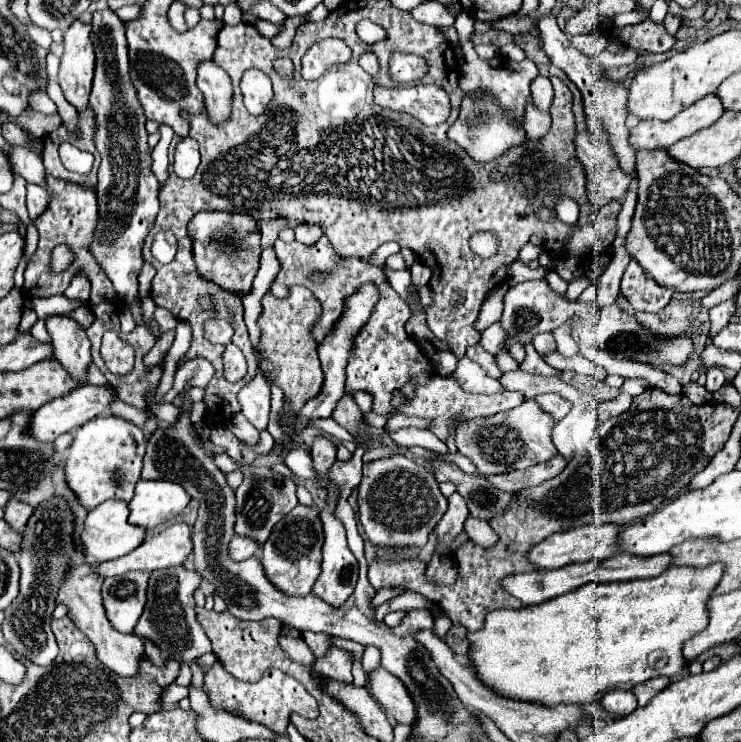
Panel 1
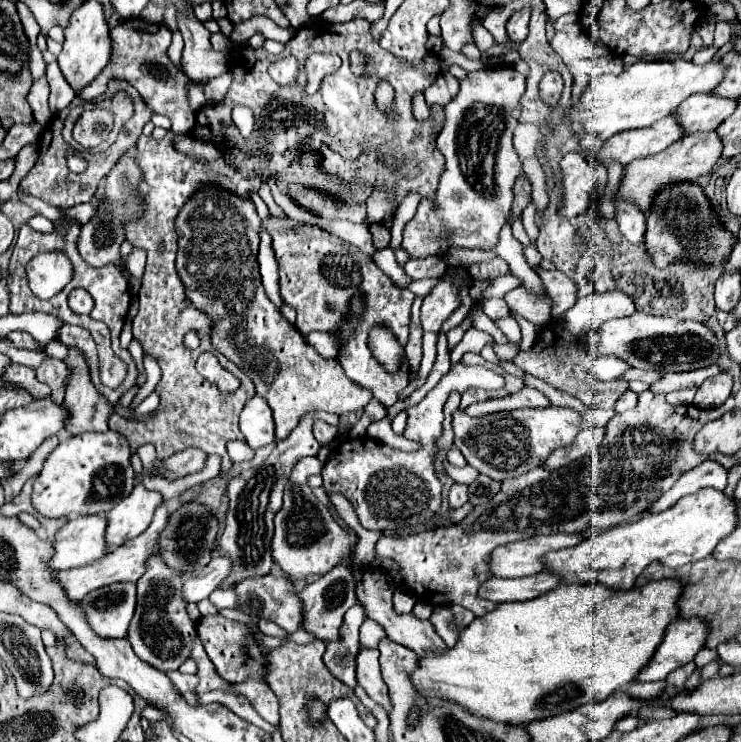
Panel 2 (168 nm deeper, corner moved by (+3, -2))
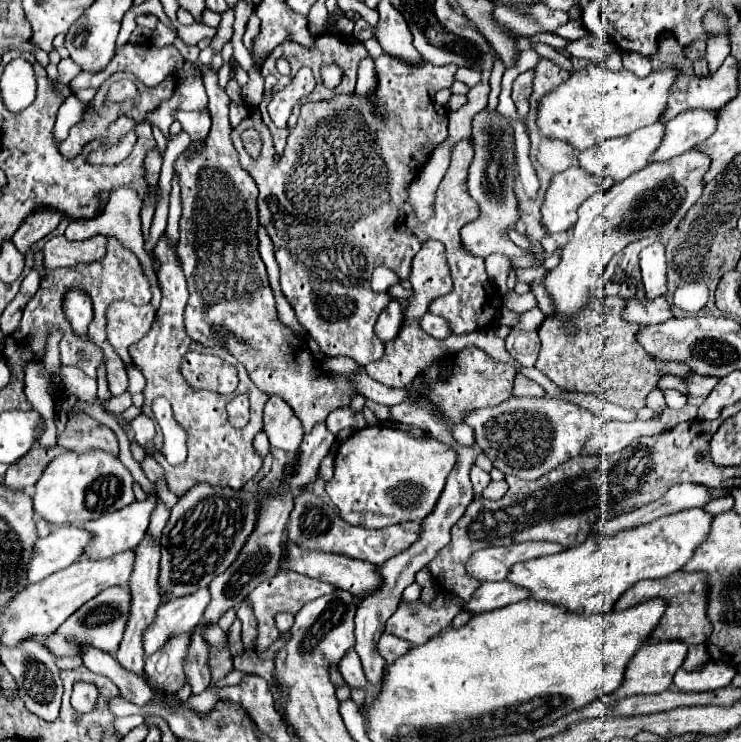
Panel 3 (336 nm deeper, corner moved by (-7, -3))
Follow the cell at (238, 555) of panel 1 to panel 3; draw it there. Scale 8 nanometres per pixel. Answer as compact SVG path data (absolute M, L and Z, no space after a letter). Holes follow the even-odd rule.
M208 588L198 590L188 598L176 598L160 604L154 622L142 634L144 656L152 656L170 638L190 632L192 626L200 622L200 614L204 614L204 606L208 606Z

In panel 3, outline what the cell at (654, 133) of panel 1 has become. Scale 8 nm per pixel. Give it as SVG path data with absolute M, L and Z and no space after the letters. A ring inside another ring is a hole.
M658 122L658 124L652 124L652 126L640 128L632 134L628 134L628 136L612 138L608 142L602 142L600 146L594 146L594 148L588 148L588 150L580 152L578 154L578 166L592 176L602 176L602 178L610 176L614 182L622 182L624 178L642 170L648 164L648 158L650 158L652 150L656 150L656 146L660 146L662 134L664 134L664 124Z

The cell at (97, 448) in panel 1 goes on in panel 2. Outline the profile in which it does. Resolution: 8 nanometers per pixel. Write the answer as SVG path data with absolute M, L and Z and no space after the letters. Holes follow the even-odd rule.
M112 429L104 433L86 431L62 441L44 461L44 469L34 481L32 503L46 517L76 517L110 511L122 497L130 495L136 473L130 465L130 443Z

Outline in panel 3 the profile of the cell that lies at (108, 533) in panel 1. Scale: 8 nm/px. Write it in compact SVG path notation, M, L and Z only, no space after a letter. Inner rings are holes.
M60 526L46 538L38 538L28 562L28 582L40 582L46 576L80 560L90 534L78 526Z

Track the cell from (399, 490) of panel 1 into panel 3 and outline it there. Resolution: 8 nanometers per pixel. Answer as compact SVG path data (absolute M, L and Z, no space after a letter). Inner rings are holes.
M366 426L340 444L334 460L334 476L326 482L326 494L348 524L384 528L406 520L420 522L436 506L452 464L456 464L456 454L448 446L440 446L434 438L414 440L390 426Z

